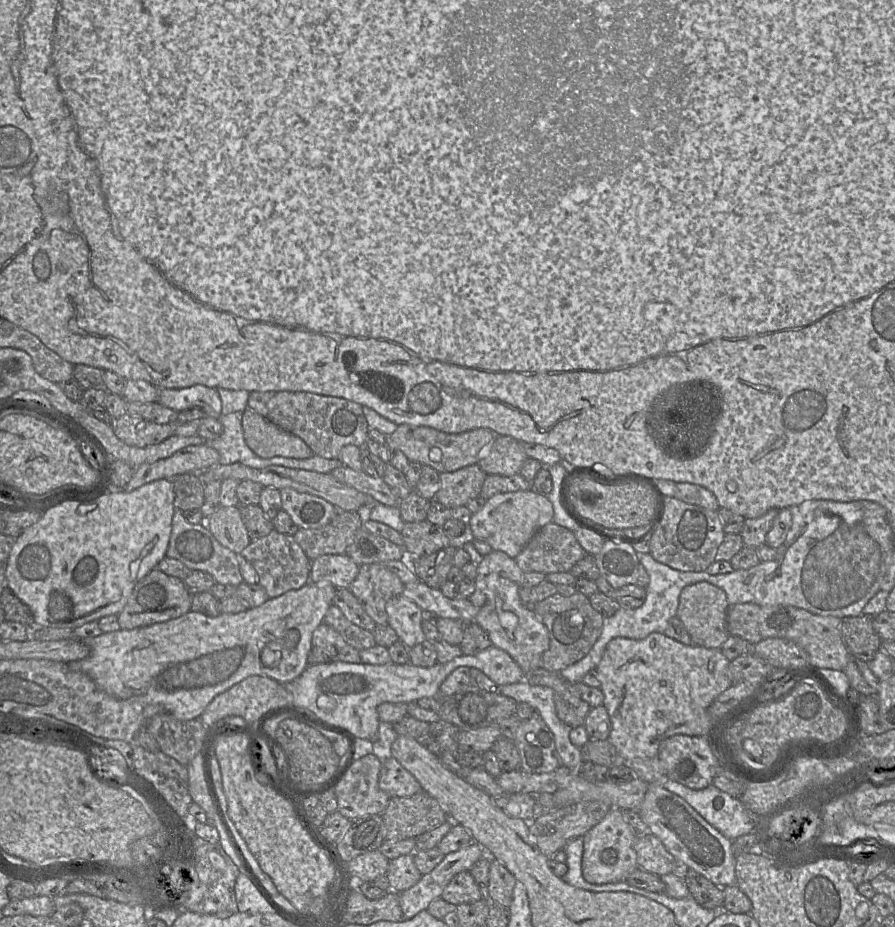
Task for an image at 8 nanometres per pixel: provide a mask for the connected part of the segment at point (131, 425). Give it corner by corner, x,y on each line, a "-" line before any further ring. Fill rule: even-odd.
128,413
112,419
110,425
121,441
140,448
159,444
174,434
174,424
157,424

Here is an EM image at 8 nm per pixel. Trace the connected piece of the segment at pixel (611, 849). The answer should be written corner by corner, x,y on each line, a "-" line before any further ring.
612,809
605,818
583,836
582,874
592,884
625,882
638,868
634,843
637,835
623,817
622,810

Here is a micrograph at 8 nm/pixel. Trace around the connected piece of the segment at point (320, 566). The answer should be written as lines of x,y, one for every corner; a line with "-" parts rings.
347,554
322,555
311,562
310,582
329,582
337,589
350,588
359,568

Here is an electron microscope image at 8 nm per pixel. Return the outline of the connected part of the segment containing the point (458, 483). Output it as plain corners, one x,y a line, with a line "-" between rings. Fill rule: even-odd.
478,464
440,473
440,488
435,494
435,500
450,509
465,506
480,496
486,476

